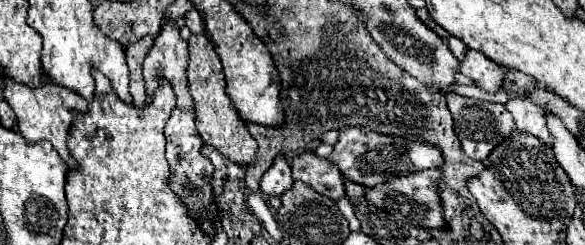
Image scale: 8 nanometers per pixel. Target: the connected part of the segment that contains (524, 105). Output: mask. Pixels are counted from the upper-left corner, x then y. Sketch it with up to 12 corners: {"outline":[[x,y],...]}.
{"outline":[[510,100],[506,108],[516,128],[542,142],[552,140],[550,110],[532,100]]}

